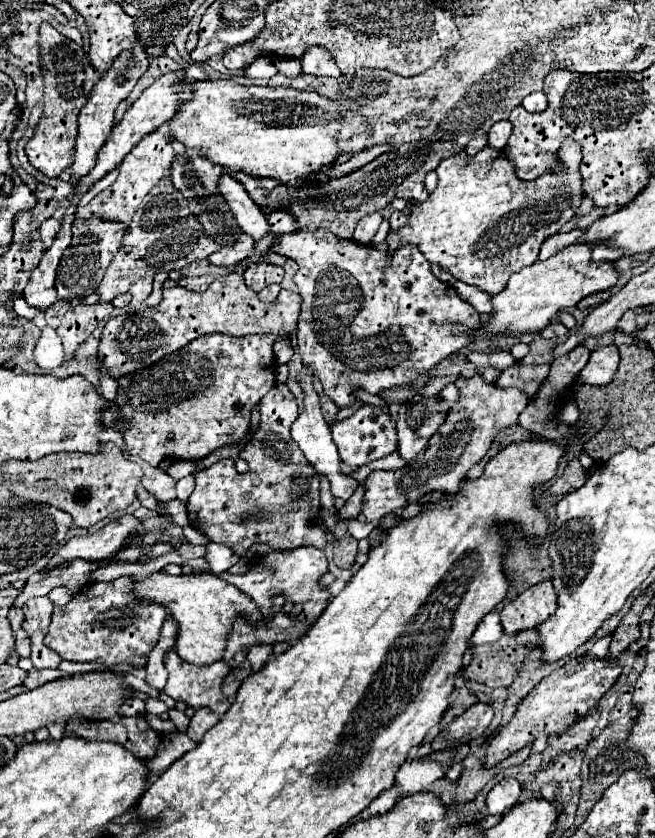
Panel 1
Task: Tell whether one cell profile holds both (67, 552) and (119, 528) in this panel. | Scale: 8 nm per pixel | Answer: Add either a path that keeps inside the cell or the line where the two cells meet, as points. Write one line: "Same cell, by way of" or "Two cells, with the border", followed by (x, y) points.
Same cell, by way of (111, 544)

